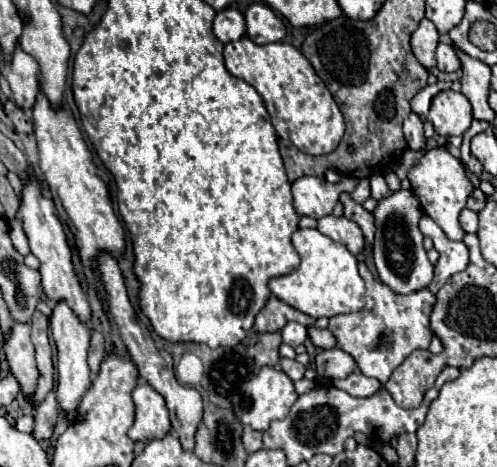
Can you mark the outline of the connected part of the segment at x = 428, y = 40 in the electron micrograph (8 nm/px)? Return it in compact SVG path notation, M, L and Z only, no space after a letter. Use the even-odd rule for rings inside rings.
M424 18L424 20L420 22L420 26L412 32L410 46L412 46L414 56L418 58L418 62L420 62L424 68L436 66L434 52L436 52L436 46L438 46L438 30L436 30L436 26L434 26L430 20Z

